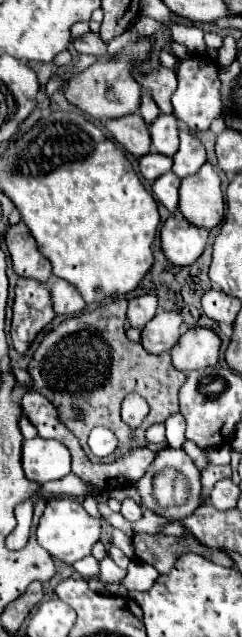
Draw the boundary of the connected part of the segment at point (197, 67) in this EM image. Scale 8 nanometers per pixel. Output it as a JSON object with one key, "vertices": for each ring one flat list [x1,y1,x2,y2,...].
{"vertices":[[202,56,184,58,178,64,178,88,172,96,174,116,188,126,192,132,204,132,210,124,222,118,222,96,220,96,220,78,218,78,218,64,210,62]]}

